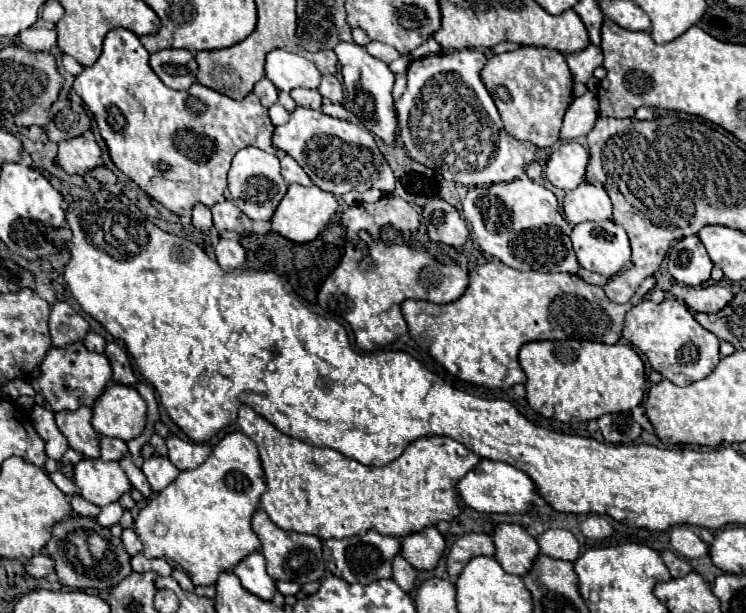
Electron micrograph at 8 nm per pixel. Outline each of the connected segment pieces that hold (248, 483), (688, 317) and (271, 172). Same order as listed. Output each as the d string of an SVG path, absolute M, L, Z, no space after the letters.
M229 432L217 442L211 456L201 466L197 466L195 470L179 472L179 476L165 490L153 494L149 504L139 512L135 520L135 532L143 542L143 554L147 558L163 558L173 568L179 566L187 572L193 584L215 584L221 572L233 570L247 554L261 548L255 532L251 530L251 516L259 508L259 498L265 490L267 484L257 444L243 432Z
M665 298L661 304L643 300L641 304L633 306L625 316L623 338L649 358L653 370L677 386L687 386L695 380L705 378L717 368L721 360L719 338L713 332L705 330L689 312L685 302L677 298Z
M253 146L239 150L229 170L229 192L231 192L231 200L251 220L271 220L277 204L287 192L287 182L281 176L279 160Z

